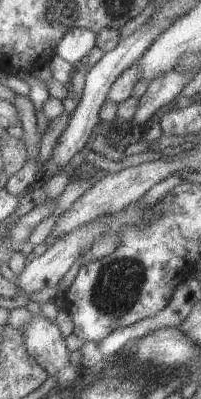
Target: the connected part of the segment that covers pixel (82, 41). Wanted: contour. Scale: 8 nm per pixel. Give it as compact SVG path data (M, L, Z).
M71 28L57 42L54 53L75 66L82 62L94 41L95 34L90 29Z

